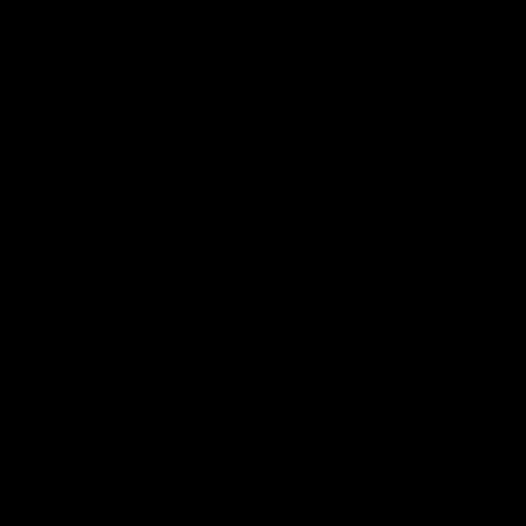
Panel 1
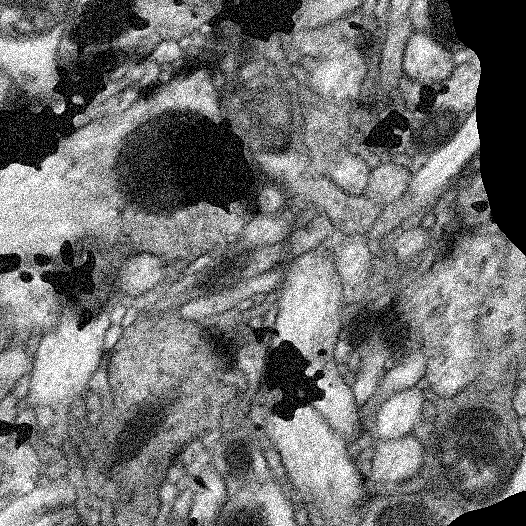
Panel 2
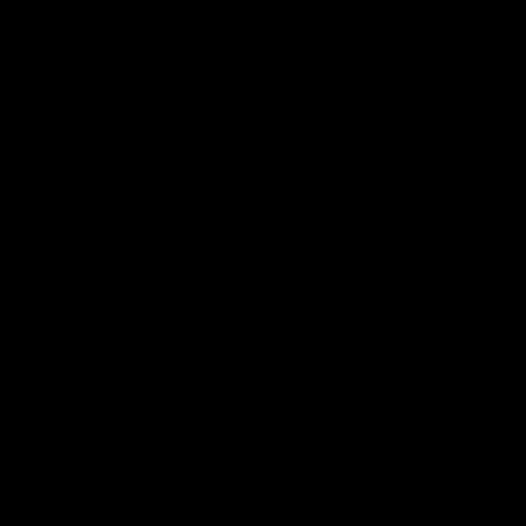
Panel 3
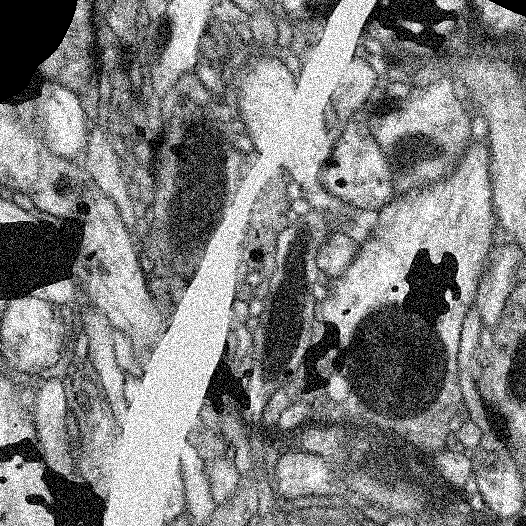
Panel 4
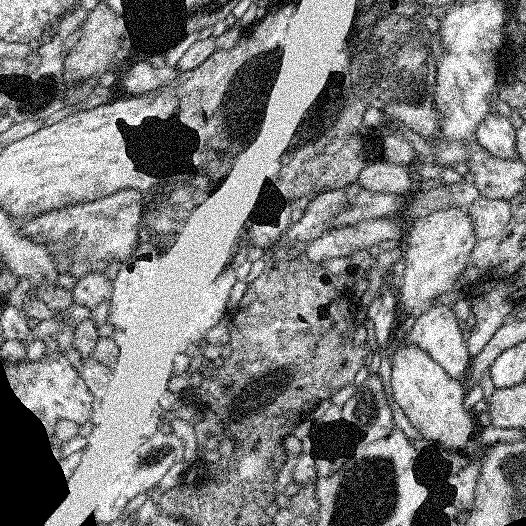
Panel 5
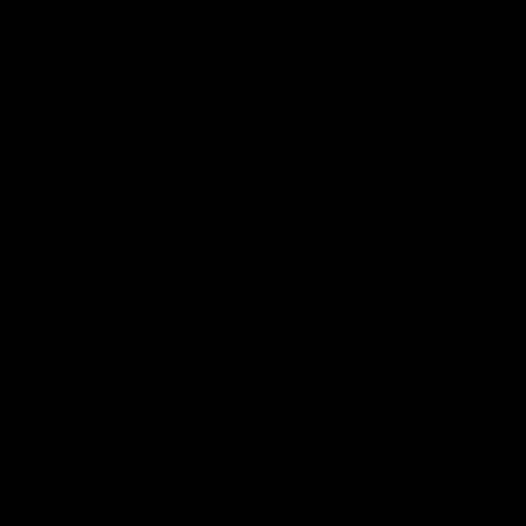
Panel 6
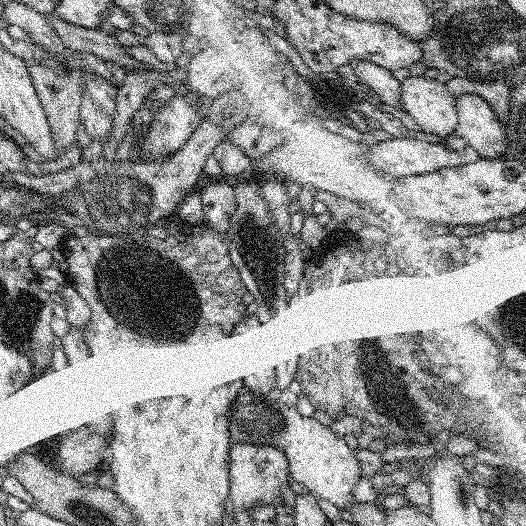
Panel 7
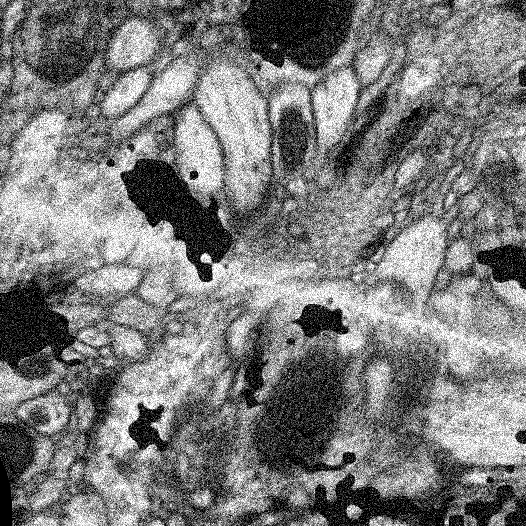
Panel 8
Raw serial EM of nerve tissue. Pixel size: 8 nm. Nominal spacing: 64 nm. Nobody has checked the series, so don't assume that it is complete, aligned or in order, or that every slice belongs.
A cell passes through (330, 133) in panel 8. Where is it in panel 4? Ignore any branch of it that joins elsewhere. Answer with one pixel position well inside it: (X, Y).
(59, 121)

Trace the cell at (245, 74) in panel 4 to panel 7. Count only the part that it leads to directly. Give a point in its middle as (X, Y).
(312, 453)

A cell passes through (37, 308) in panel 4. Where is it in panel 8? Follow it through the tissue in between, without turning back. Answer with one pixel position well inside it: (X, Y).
(128, 92)

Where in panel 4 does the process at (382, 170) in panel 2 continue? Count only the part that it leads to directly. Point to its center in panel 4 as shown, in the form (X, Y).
(224, 479)

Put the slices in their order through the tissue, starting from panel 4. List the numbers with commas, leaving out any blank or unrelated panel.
4, 7, 2, 5, 8

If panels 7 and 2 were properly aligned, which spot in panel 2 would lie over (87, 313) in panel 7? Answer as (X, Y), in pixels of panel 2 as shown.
(111, 121)

